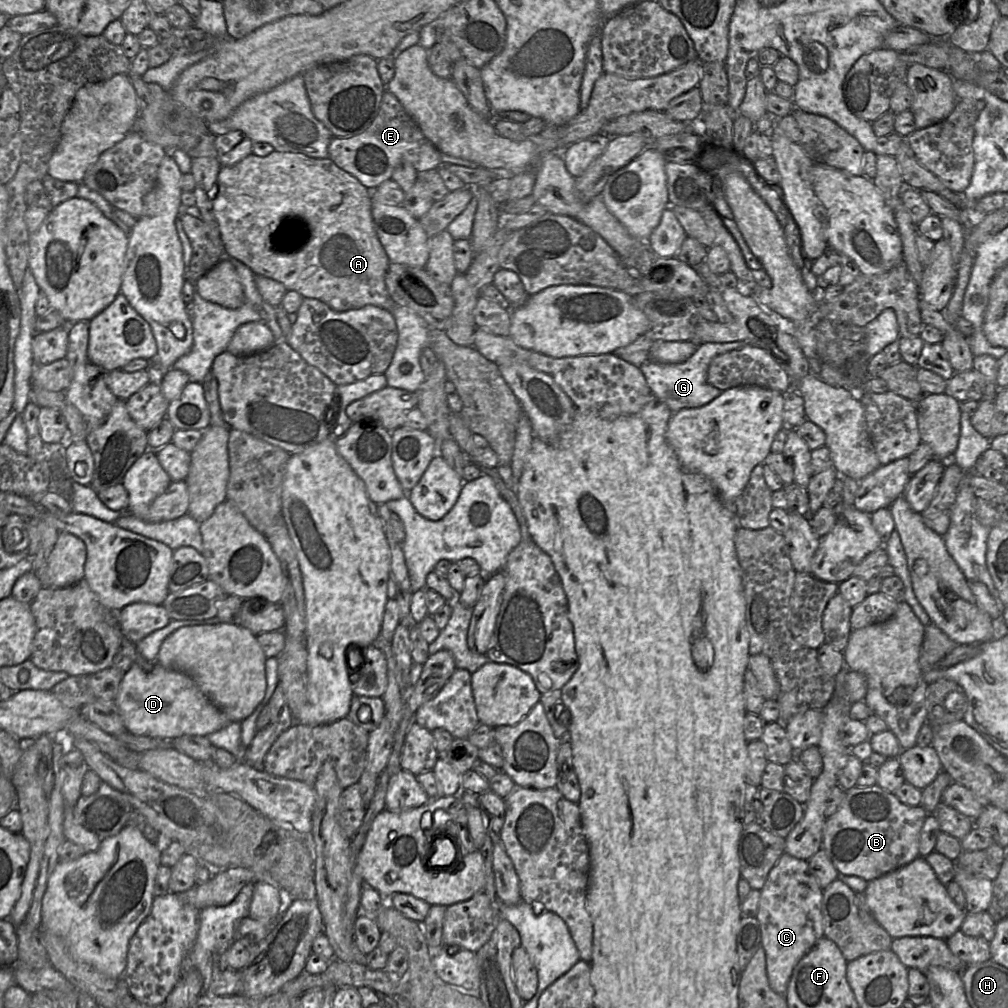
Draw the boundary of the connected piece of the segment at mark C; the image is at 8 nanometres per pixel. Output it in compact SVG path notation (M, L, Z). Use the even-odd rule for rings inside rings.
M786 852L770 870L761 889L756 917L761 928L761 945L766 954L768 980L770 987L785 998L795 966L824 937L823 891L808 861Z

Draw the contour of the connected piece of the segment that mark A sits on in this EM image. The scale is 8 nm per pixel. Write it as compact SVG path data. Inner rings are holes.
M273 151L265 157L256 156L253 153L232 166L222 166L217 177L216 195L213 200L213 213L219 226L220 236L224 248L224 257L233 258L246 265L255 275L262 275L282 283L287 291L296 291L303 298L317 299L331 309L337 312L344 312L353 309L360 309L365 306L376 306L391 312L396 306L391 299L385 284L385 277L388 271L390 261L378 239L376 228L372 217L372 191L364 187L355 177L346 171L339 168L329 158L312 158L305 154L292 152L278 152ZM297 226L300 231L293 230L291 236L286 237L286 233L290 227ZM280 238L283 244L291 246L302 239L308 240L301 246L293 247L294 250L299 249L298 252L291 252L292 247L274 247L274 243Z

